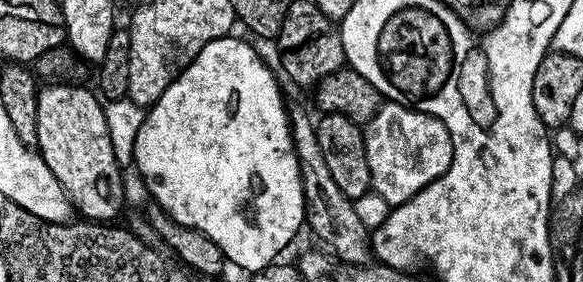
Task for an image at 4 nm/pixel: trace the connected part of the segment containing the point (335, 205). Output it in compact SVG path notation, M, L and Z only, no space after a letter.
M291 102L288 107L290 117L290 136L294 142L294 152L298 158L301 173L301 185L304 189L307 226L324 241L334 252L333 256L343 262L365 266L372 257L369 243L370 231L356 214L353 200L347 198L338 185L316 141L316 119L310 116L298 103Z

